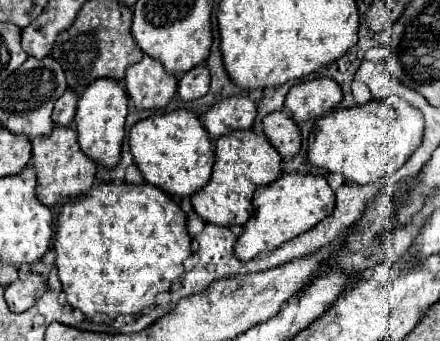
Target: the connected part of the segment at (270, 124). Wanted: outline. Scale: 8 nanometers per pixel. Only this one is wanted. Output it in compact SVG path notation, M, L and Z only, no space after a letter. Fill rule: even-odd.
M285 109L273 111L263 119L263 133L283 157L293 157L301 151L299 127Z

